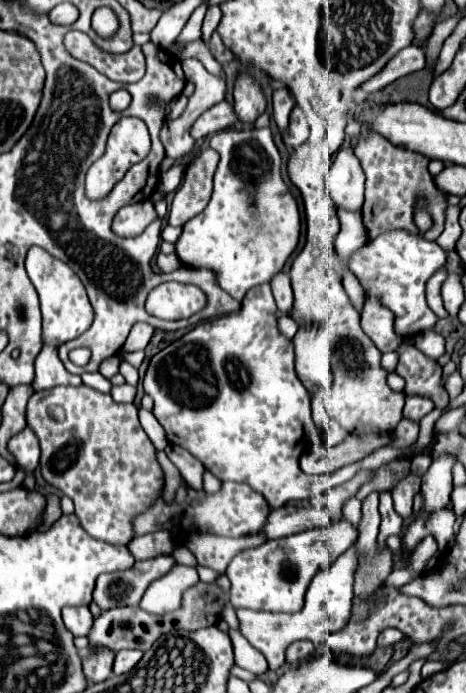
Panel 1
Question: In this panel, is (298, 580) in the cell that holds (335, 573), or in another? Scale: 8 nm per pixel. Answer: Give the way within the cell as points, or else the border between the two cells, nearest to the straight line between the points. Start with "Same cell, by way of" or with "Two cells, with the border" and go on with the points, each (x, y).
Two cells, with the border (253, 610), (283, 613), (299, 612), (304, 607), (305, 595), (312, 578), (318, 572), (333, 564), (341, 555), (344, 555), (344, 552), (355, 547)

